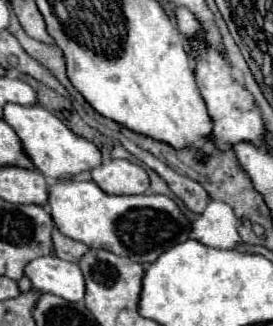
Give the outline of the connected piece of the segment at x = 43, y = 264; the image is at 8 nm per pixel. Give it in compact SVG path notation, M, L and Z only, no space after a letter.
M56 255L38 257L26 265L26 277L40 293L52 293L66 301L82 301L86 283L78 265L58 259Z

